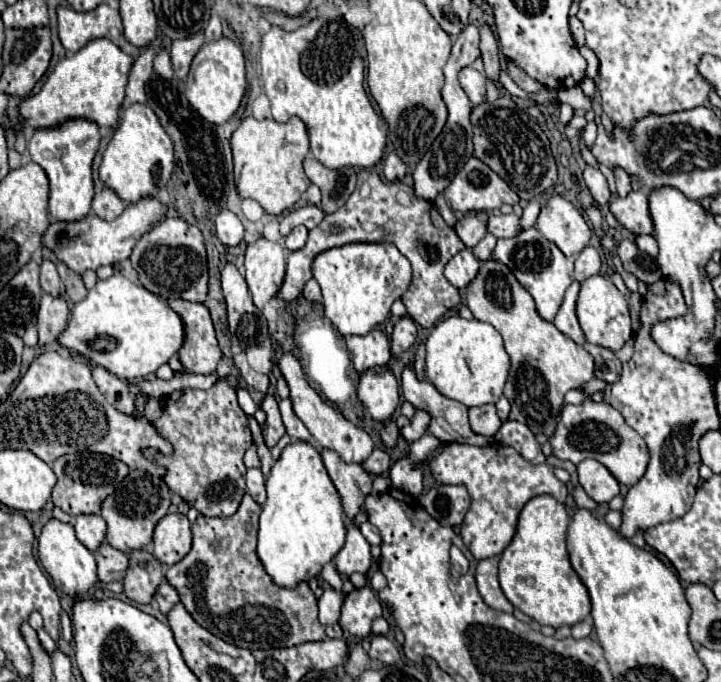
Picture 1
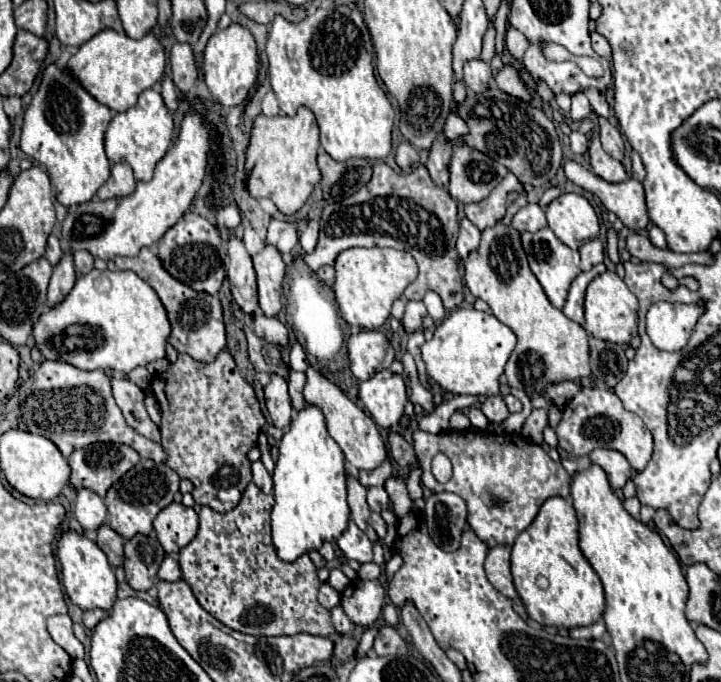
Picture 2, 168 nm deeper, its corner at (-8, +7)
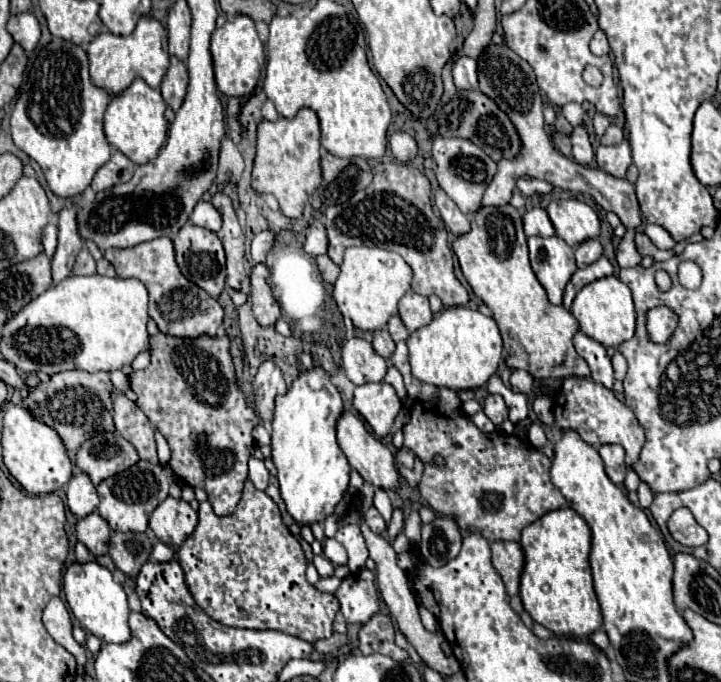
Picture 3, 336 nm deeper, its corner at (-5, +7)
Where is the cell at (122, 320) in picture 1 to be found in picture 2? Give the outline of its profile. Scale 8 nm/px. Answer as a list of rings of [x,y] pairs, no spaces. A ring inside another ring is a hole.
[[[93,269],[87,275],[79,277],[73,291],[53,309],[47,309],[33,327],[33,339],[45,359],[65,361],[79,369],[115,369],[119,373],[129,373],[139,365],[147,365],[151,361],[165,357],[165,347],[169,343],[171,327],[167,311],[153,291],[141,277],[133,271],[99,271]]]

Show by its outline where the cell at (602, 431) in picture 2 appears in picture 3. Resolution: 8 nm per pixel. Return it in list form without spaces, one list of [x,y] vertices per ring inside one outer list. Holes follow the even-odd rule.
[[[582,377],[564,379],[554,415],[560,429],[576,429],[580,437],[590,445],[604,445],[604,443],[622,445],[626,449],[628,467],[632,467],[638,461],[640,449],[646,443],[644,429],[634,417],[634,413],[622,401],[618,401],[610,389],[602,387],[602,383],[594,383],[592,379],[582,379]]]

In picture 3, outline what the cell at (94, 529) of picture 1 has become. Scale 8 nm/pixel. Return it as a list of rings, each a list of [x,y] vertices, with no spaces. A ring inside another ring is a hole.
[[[76,471],[66,489],[66,501],[70,511],[76,517],[86,517],[98,507],[98,493],[90,477],[82,471]]]

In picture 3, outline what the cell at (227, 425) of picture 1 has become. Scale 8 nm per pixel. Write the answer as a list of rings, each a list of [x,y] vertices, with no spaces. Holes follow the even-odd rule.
[[[158,331],[156,335],[150,335],[150,355],[152,363],[144,371],[132,371],[128,375],[130,389],[138,395],[136,405],[168,441],[172,449],[168,465],[174,475],[190,487],[202,487],[208,493],[208,501],[216,515],[232,515],[240,501],[242,485],[248,479],[248,459],[254,447],[252,429],[258,425],[258,417],[248,407],[244,393],[236,383],[228,335],[198,335],[194,339],[182,339]]]

